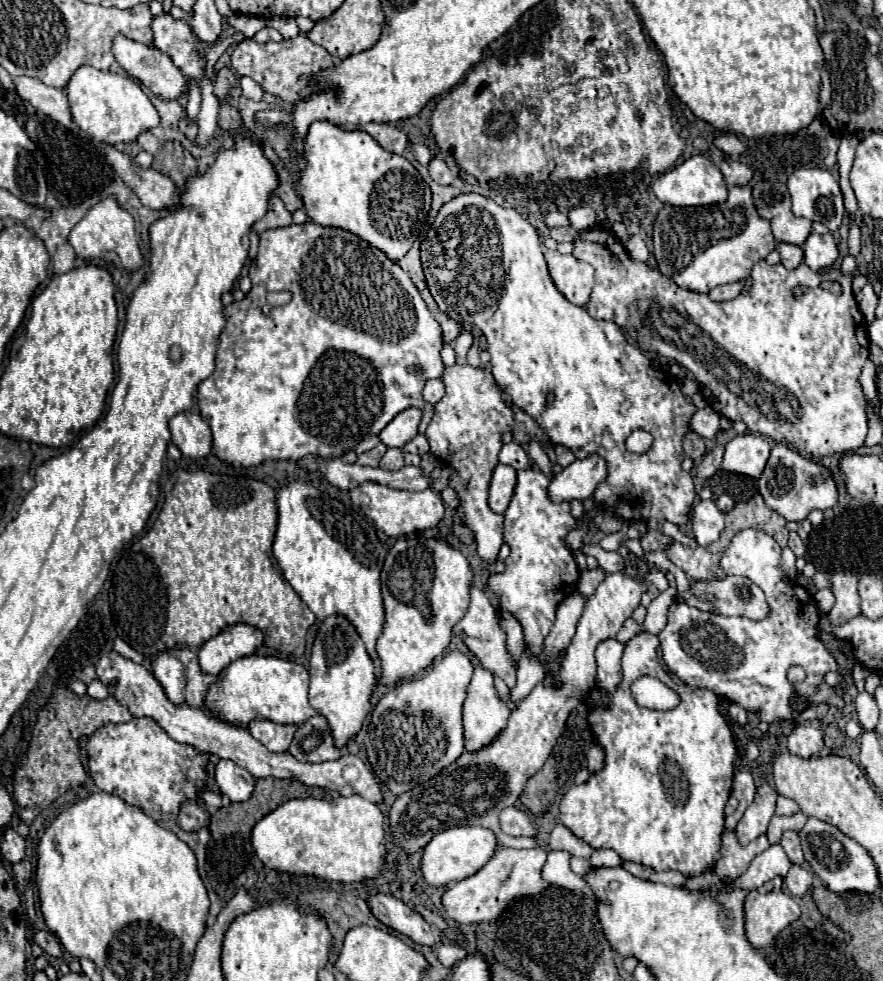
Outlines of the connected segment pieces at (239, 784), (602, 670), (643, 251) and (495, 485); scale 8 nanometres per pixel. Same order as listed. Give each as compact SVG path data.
M220 760L216 764L214 780L218 784L218 790L230 798L230 802L242 802L248 800L254 790L254 776L234 764L232 760Z
M608 638L600 642L596 648L596 662L598 662L596 684L608 692L616 690L616 686L622 680L622 668L620 668L622 650L624 644L620 644L616 638Z
M632 236L628 242L626 242L626 252L630 254L630 258L632 260L638 260L638 262L646 262L648 260L648 256L650 256L650 252L648 252L648 248L646 248L646 244L644 244L644 240L640 238L640 236Z
M498 464L492 474L490 498L488 498L488 504L496 514L504 514L514 494L514 488L516 488L516 470L512 466Z

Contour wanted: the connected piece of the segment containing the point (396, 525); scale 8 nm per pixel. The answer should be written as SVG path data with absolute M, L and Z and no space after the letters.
M366 482L350 490L350 498L360 510L364 510L366 516L374 520L376 528L380 528L386 536L406 536L418 530L428 530L438 526L440 520L444 518L444 504L432 488L422 492L406 492L406 490L394 490L374 482Z

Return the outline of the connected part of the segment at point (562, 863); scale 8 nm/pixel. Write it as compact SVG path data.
M550 852L548 854L548 860L542 868L542 878L548 882L548 884L556 884L556 886L562 886L562 888L572 888L574 892L584 892L586 896L594 898L592 890L584 884L584 880L574 874L570 870L570 854L568 852Z

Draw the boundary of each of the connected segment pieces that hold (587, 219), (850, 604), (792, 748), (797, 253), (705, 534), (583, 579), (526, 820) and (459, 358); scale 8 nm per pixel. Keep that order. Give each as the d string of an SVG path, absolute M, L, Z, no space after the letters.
M572 208L572 210L568 210L568 216L576 230L590 228L592 224L596 224L596 218L598 218L596 210L592 210L592 208Z
M830 572L830 590L836 598L834 608L830 610L830 620L842 624L860 614L860 596L858 596L858 576L852 572Z
M802 724L802 726L796 726L792 730L792 734L788 736L788 752L790 754L796 754L800 758L812 758L816 756L822 746L824 746L824 740L822 740L822 730L810 726L810 724Z
M780 242L778 244L778 252L780 252L780 262L788 268L788 270L794 270L802 264L804 260L804 252L800 246L796 244L786 244L786 242Z
M698 500L692 506L692 530L698 544L712 544L724 528L724 512L718 510L714 500Z
M602 568L590 570L590 572L582 572L580 574L580 582L578 582L578 592L584 592L584 596L592 596L594 590L598 588L598 584L606 578L608 574Z
M510 806L504 808L498 816L500 820L500 830L510 836L534 836L534 824L532 824L532 814L524 812L522 806Z
M462 330L460 336L454 340L454 352L456 352L456 362L464 364L466 362L466 352L472 346L472 334L468 330Z

